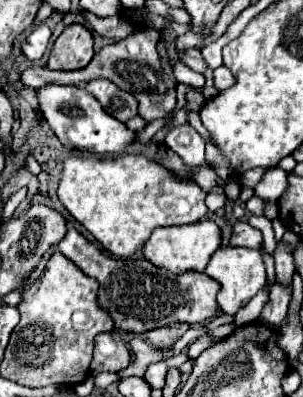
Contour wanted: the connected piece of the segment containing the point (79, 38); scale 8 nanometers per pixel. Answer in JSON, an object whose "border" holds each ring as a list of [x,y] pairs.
{"border":[[[70,24],[54,42],[50,52],[50,70],[82,70],[94,56],[92,34],[82,24]]]}

